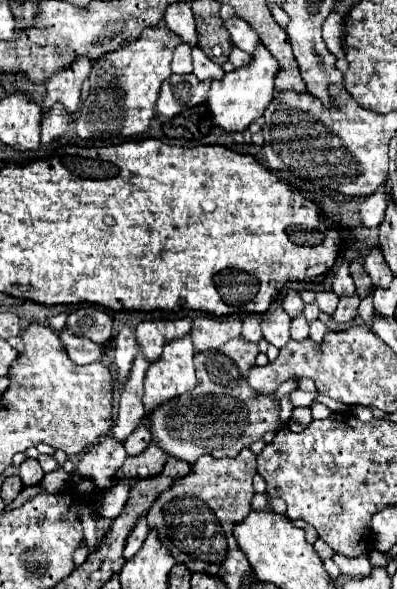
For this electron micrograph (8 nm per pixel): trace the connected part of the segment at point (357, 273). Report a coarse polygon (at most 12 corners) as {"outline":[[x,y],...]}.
{"outline":[[360,262],[350,264],[356,292],[360,298],[370,292],[372,286],[368,272]]}

